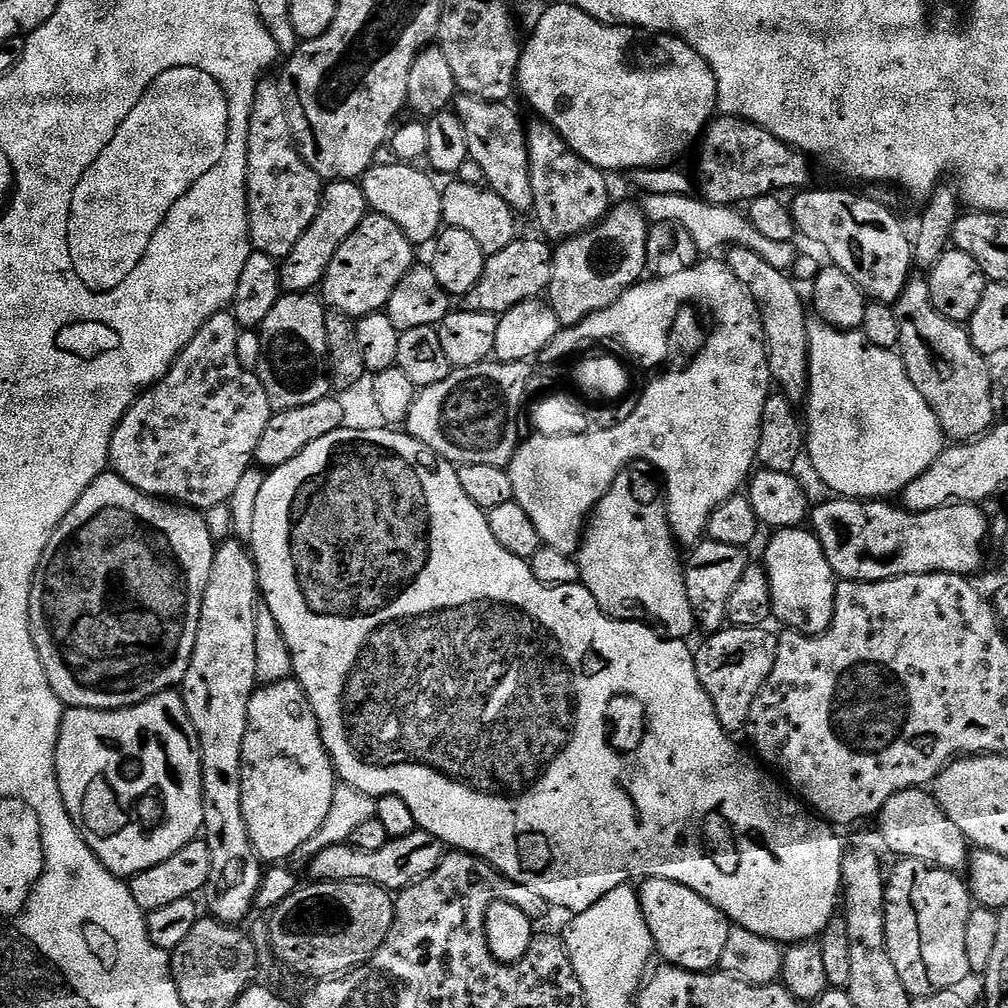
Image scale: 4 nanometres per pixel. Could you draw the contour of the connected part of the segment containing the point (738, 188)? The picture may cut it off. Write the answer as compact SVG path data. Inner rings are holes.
M735 116L713 119L704 129L695 152L694 184L700 190L699 195L710 204L740 206L759 196L784 194L787 188L804 190L811 185L808 183L812 180L813 165L809 157L757 124L737 120Z

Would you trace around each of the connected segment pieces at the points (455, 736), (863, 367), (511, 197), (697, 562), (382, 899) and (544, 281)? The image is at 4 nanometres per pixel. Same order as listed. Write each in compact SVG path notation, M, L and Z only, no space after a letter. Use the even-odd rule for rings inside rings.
M345 426L345 427L342 427L342 428L339 428L339 429L338 429L338 430L334 430L334 434L326 434L326 438L318 438L318 442L310 442L310 446L306 446L306 450L302 450L302 454L298 454L298 455L297 455L297 456L295 456L295 457L294 457L294 458L290 458L290 462L286 462L286 466L278 466L278 467L277 467L277 468L273 468L273 469L271 469L271 471L269 471L269 472L268 472L268 473L267 473L267 475L265 475L265 477L264 477L264 481L263 481L263 482L262 482L262 490L261 490L261 492L260 492L260 493L259 493L259 494L258 494L258 506L254 506L254 530L253 530L253 531L252 531L252 535L251 535L251 537L250 537L250 551L251 551L251 553L252 553L252 558L253 558L253 560L255 560L255 561L256 561L256 574L257 574L257 576L259 576L259 577L260 577L260 592L261 592L261 593L262 593L262 600L263 600L263 603L264 603L264 604L265 604L265 605L266 605L266 606L267 606L267 608L268 608L268 609L269 609L269 610L270 610L270 614L274 614L274 622L278 622L278 626L279 626L279 627L280 627L280 629L281 629L281 630L282 630L282 634L283 634L283 635L284 635L284 637L285 637L285 638L286 638L286 646L290 646L290 650L291 650L291 651L292 651L292 658L291 658L291 661L290 661L290 668L293 668L293 670L294 670L294 671L296 671L296 672L293 672L293 673L294 673L294 676L295 676L295 679L297 679L297 680L299 680L299 681L300 681L300 685L302 685L302 687L303 687L303 688L304 688L304 692L305 692L305 693L306 693L306 695L307 695L307 696L308 696L308 701L309 701L309 702L310 702L310 706L311 706L311 707L312 707L312 709L313 709L313 710L314 710L314 714L315 714L315 715L316 715L316 717L317 717L317 718L318 718L318 726L319 726L319 727L320 727L320 737L321 737L321 738L322 738L322 742L323 742L323 743L324 743L324 744L325 744L325 746L327 746L327 747L328 747L328 754L329 754L329 756L331 756L331 758L332 758L332 764L333 764L333 765L334 765L334 766L335 766L335 768L336 768L336 774L337 774L337 777L339 777L339 779L340 779L340 780L341 780L341 781L343 781L343 783L345 783L345 784L349 784L349 786L351 786L351 787L354 787L354 788L356 788L356 789L357 789L357 790L358 790L358 791L360 791L360 792L364 792L364 793L365 793L365 794L366 794L366 795L368 795L368 796L371 796L371 797L373 797L373 798L379 798L379 797L381 797L381 796L397 796L397 797L398 797L398 798L402 798L402 802L406 802L406 806L410 806L410 814L414 814L414 818L415 818L415 819L416 819L416 827L417 827L417 829L419 829L419 831L421 831L421 832L429 832L429 833L430 833L430 834L434 834L434 838L438 838L438 839L439 839L439 840L440 840L440 841L442 841L442 843L443 843L443 844L444 844L444 845L445 845L445 846L447 846L447 847L448 847L448 848L449 848L449 849L452 849L452 850L455 850L455 851L458 851L458 852L468 852L468 853L469 853L469 854L471 854L471 855L472 855L472 856L478 856L478 857L480 857L480 859L481 859L481 861L483 861L483 863L484 863L484 864L485 864L485 865L488 865L488 864L493 864L493 866L492 866L492 865L488 865L488 866L491 866L491 867L492 867L492 868L493 868L493 869L495 869L495 871L496 871L496 872L497 872L497 873L499 873L499 872L498 872L498 871L500 871L500 872L501 872L501 874L502 874L502 875L504 875L504 876L509 876L509 878L510 878L510 879L512 879L512 880L513 880L513 882L514 882L514 883L516 883L516 884L521 884L521 886L522 886L522 887L524 887L524 888L525 888L525 890L526 890L526 891L528 891L528 892L533 892L533 894L534 894L534 895L536 895L536 896L537 896L537 898L538 898L538 899L540 899L540 900L545 900L545 902L546 902L546 903L548 903L548 904L553 904L553 906L554 906L554 907L556 907L556 908L561 908L561 910L562 910L562 911L564 911L564 912L568 912L568 913L567 913L567 914L575 914L575 913L578 913L578 912L585 912L585 911L586 911L586 910L590 910L590 906L594 906L594 902L598 902L598 898L606 898L606 894L610 894L610 890L618 890L618 889L619 889L619 888L622 888L622 887L625 887L625 886L628 886L628 885L631 885L631 884L632 884L632 883L633 883L633 882L643 882L643 881L645 881L645 880L669 880L669 881L670 881L670 882L678 882L678 883L679 883L679 884L681 884L681 885L682 885L682 886L690 886L690 890L694 890L694 894L702 894L702 898L706 898L706 902L710 902L710 903L711 903L711 904L713 904L713 905L714 905L714 907L715 907L715 908L717 908L717 909L718 909L718 910L722 910L722 914L723 914L723 915L724 915L724 916L727 916L727 917L728 917L728 919L729 919L729 921L731 921L731 923L732 923L732 924L733 924L733 925L735 925L735 927L738 927L738 928L745 928L745 929L746 929L746 930L750 930L750 934L758 934L758 935L759 935L759 936L761 936L761 937L762 937L762 938L766 938L766 939L767 939L767 940L775 940L775 941L776 941L776 943L777 943L777 944L779 944L779 945L781 945L781 946L791 946L791 945L794 945L794 944L803 944L803 943L805 943L805 942L812 942L812 941L815 941L815 940L816 940L816 939L817 939L817 938L820 938L820 937L821 937L821 936L822 936L822 934L823 934L823 932L824 932L824 931L825 931L825 930L826 930L826 926L827 926L827 924L828 924L828 923L829 923L829 922L830 922L830 920L831 920L831 919L832 919L832 918L833 918L833 916L835 916L835 915L837 915L837 912L838 912L838 905L839 905L839 904L840 904L840 903L841 903L841 900L842 900L842 889L841 889L841 887L840 887L840 883L841 883L841 882L842 882L842 858L843 858L843 857L844 857L844 854L845 854L845 851L846 851L846 848L845 848L845 845L843 845L843 846L842 846L842 845L840 845L840 836L839 836L839 834L838 834L838 833L836 833L836 832L839 832L839 831L837 831L837 829L836 829L836 828L835 828L835 827L833 827L833 825L831 825L831 824L829 824L829 823L828 823L828 821L827 821L827 820L825 820L825 819L823 819L823 818L821 818L821 817L819 817L819 816L817 816L817 815L816 815L816 813L815 813L815 812L813 812L813 811L811 811L811 810L809 810L809 809L808 809L808 808L807 808L807 807L805 807L805 805L804 805L804 804L803 804L803 803L801 803L801 801L800 801L800 800L799 800L799 799L797 799L797 797L796 797L796 796L795 796L795 795L793 795L793 793L792 793L792 792L791 792L791 791L789 791L789 789L788 789L788 788L787 788L787 787L784 787L784 786L782 786L782 784L781 784L781 781L780 781L780 780L779 780L779 779L777 779L777 777L776 777L776 776L775 776L775 775L773 775L773 773L772 773L772 772L771 772L771 771L769 771L769 769L768 769L768 768L767 768L767 767L765 767L765 765L764 765L764 764L763 764L763 763L761 763L761 761L760 761L760 760L759 760L759 759L757 759L757 757L756 757L756 756L755 756L755 755L752 755L752 754L749 754L749 756L747 756L747 754L746 754L746 753L744 753L744 752L743 752L743 750L742 750L742 749L740 749L740 748L739 748L739 746L738 746L738 745L736 745L736 744L735 744L735 742L734 742L734 741L732 741L732 740L735 740L735 739L733 739L733 737L732 737L732 736L731 736L731 735L730 735L730 733L728 733L728 731L726 731L726 729L724 729L724 727L723 727L723 726L722 726L722 722L718 722L718 714L714 714L714 702L710 702L710 698L709 698L709 697L708 697L708 695L707 695L707 694L706 694L706 690L705 690L705 689L704 689L704 687L703 687L703 686L702 686L702 682L701 682L701 681L700 681L700 679L699 679L699 678L698 678L698 670L697 670L697 669L696 669L696 658L695 658L695 655L694 655L694 652L693 652L693 649L692 649L692 648L691 648L691 647L690 647L690 648L689 648L689 649L688 649L688 648L687 648L687 646L686 646L686 645L687 645L687 643L685 643L685 641L684 641L684 640L665 640L665 639L664 639L664 637L663 637L663 636L661 636L661 635L660 635L660 633L659 633L659 632L657 632L657 631L656 631L656 629L655 629L655 628L650 628L650 627L648 627L648 625L647 625L647 624L638 624L638 623L636 623L636 621L635 621L635 620L614 620L614 619L612 619L612 617L611 617L611 616L607 616L607 615L606 615L606 614L605 614L605 612L604 612L604 611L603 611L603 610L601 610L601 609L600 609L600 607L599 607L599 606L598 606L598 602L594 602L594 594L590 594L590 590L586 590L586 589L585 589L585 588L584 588L584 586L583 586L583 584L581 584L581 583L579 583L579 582L577 582L577 583L575 583L575 584L560 584L560 585L552 585L552 584L543 584L543 583L542 583L542 582L540 582L540 581L539 581L539 580L538 580L538 578L536 578L536 577L534 577L534 576L532 576L532 570L531 570L531 566L530 566L530 564L529 564L529 561L527 561L527 560L523 560L523 559L522 559L522 558L518 558L518 557L517 557L517 556L515 556L515 555L514 555L514 554L510 554L510 550L502 550L502 546L498 546L498 541L497 541L497 540L496 540L496 539L495 539L495 538L494 538L494 534L490 534L490 526L489 526L489 525L488 525L488 518L487 518L487 515L486 515L486 512L485 512L485 509L483 509L483 508L479 508L479 507L478 507L478 506L474 506L474 502L470 502L470 498L466 498L466 490L462 490L462 482L458 482L458 471L457 471L457 469L456 469L456 468L455 468L455 467L454 467L454 465L453 465L453 464L451 464L451 463L450 463L450 461L449 461L449 460L444 460L444 459L442 459L442 457L440 457L440 456L438 456L438 455L436 455L436 453L435 453L435 452L432 452L432 451L430 451L430 450L429 450L429 449L428 449L428 448L427 448L427 447L426 447L426 446L425 446L425 445L424 445L424 443L422 443L422 441L420 441L420 440L416 440L416 439L415 439L415 438L414 438L414 437L412 437L412 436L409 436L409 435L408 435L408 433L407 433L407 431L404 431L404 430L393 430L393 429L392 429L392 428L391 428L391 427L388 427L388 426L379 426L379 427L380 427L380 428L351 428L351 426Z
M819 318L813 319L808 325L808 391L806 393L806 405L808 404L808 420L806 416L806 460L812 463L812 468L816 471L816 476L826 487L840 498L851 498L853 500L878 500L881 498L892 498L892 495L903 493L910 482L926 470L930 470L938 457L944 453L946 447L946 437L934 410L918 394L918 386L910 382L910 374L906 374L904 359L899 351L890 348L879 348L868 341L863 331L839 332L836 328L822 323Z
M457 95L454 111L466 130L466 146L471 160L482 166L484 184L491 188L502 202L511 206L513 212L526 214L532 212L534 194L530 186L528 169L528 139L526 128L516 117L516 112L507 103L491 104L473 96Z
M705 539L691 549L692 557L687 557L684 569L686 578L686 594L690 594L690 606L694 610L694 618L699 631L704 634L724 631L728 624L728 607L730 594L734 594L734 586L738 586L738 578L746 574L750 563L749 554L738 546L726 546L726 542L714 542Z
M341 880L339 882L308 882L308 885L297 887L294 894L290 894L290 898L286 898L271 913L272 919L272 952L289 968L292 972L301 972L304 976L313 976L313 981L319 982L329 978L339 978L352 971L353 968L359 968L365 964L368 959L382 946L382 942L386 938L386 934L390 934L390 926L394 922L394 903L393 893L387 888L379 888L377 884L361 882L359 880Z
M518 238L510 242L506 250L498 250L498 254L487 257L482 278L478 278L478 286L474 286L474 290L462 297L463 307L470 312L481 312L499 318L519 303L543 297L550 282L553 249L543 239L540 240Z

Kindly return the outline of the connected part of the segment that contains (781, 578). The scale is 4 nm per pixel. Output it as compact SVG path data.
M807 527L781 528L771 533L772 541L764 552L762 563L768 572L768 581L772 590L772 615L784 623L785 629L801 632L807 636L820 636L832 624L834 606L836 605L836 585L838 577L830 566L826 554L822 550L816 533Z

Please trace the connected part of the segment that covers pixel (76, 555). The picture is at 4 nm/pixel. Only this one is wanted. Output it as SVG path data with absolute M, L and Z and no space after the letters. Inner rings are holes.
M105 470L92 485L78 498L74 510L62 518L58 530L50 538L44 551L40 568L30 590L30 631L34 646L42 658L46 678L58 694L60 703L68 708L93 708L103 712L113 712L116 708L133 708L135 704L146 702L159 692L166 692L183 685L184 675L190 666L194 646L198 638L198 622L202 614L202 594L206 594L206 582L210 578L210 566L214 562L217 545L207 529L205 513L183 504L169 502L163 498L148 496L134 490L111 470Z

